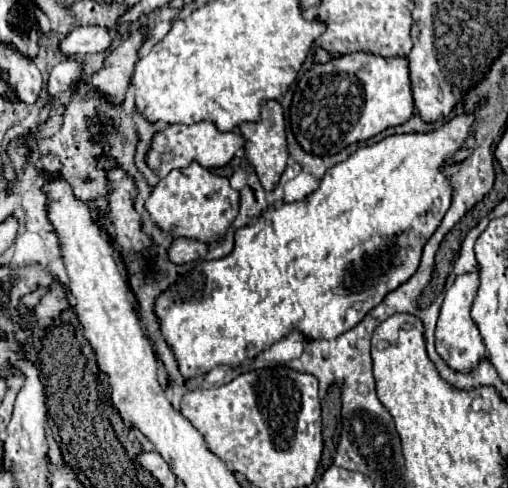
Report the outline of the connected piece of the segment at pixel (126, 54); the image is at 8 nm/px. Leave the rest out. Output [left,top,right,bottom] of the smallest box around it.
[90,30,144,102]

